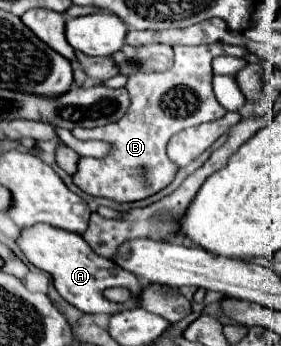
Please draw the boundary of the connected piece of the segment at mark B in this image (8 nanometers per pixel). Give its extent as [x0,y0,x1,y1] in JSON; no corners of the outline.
[73,43,247,203]

